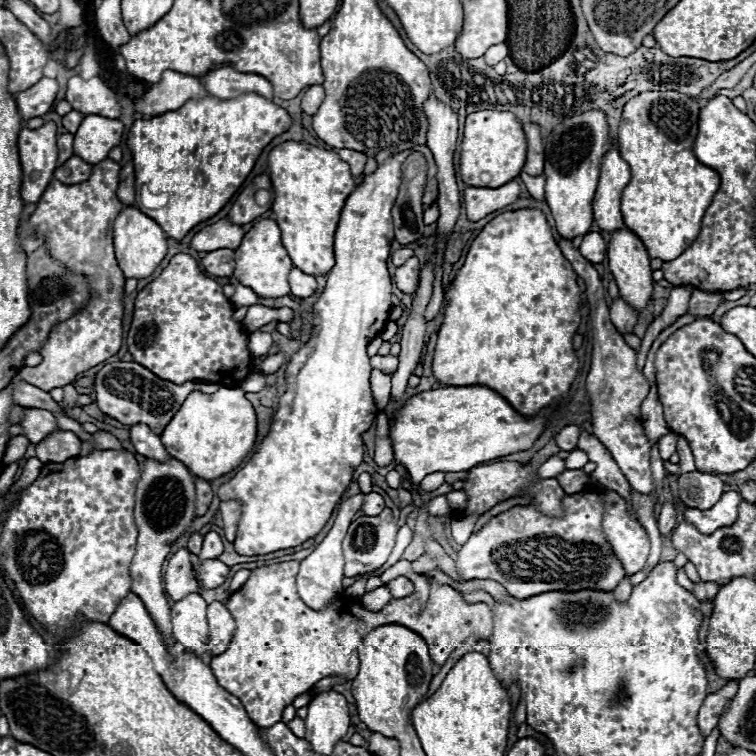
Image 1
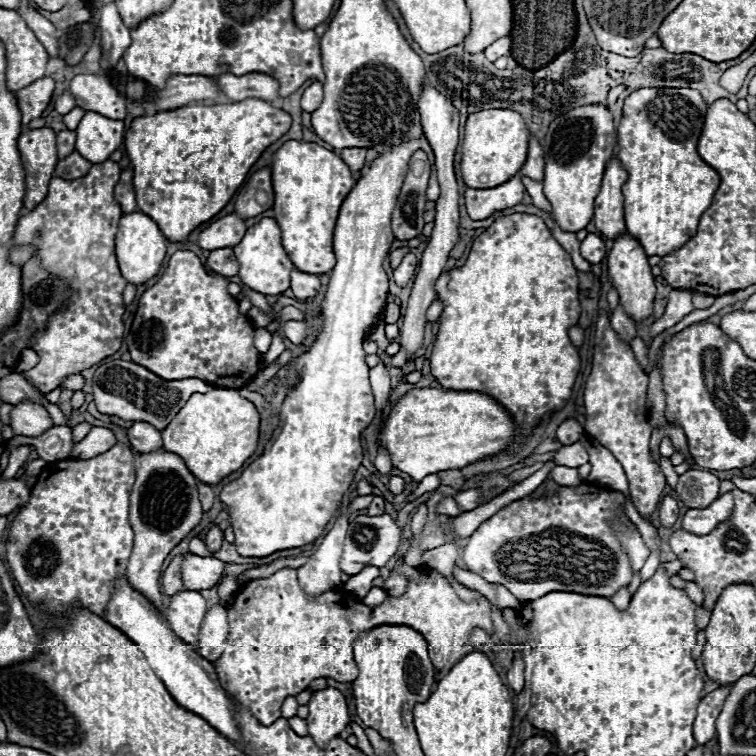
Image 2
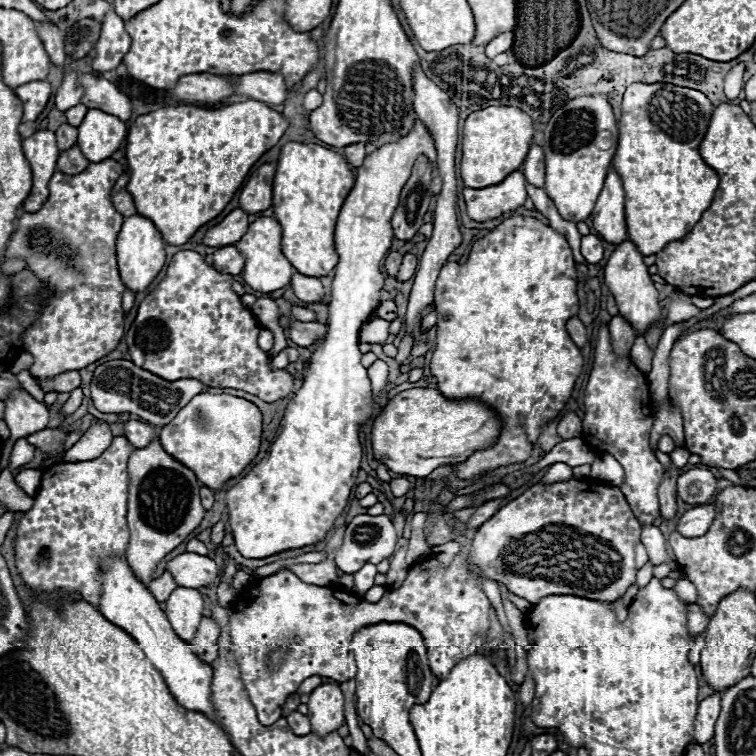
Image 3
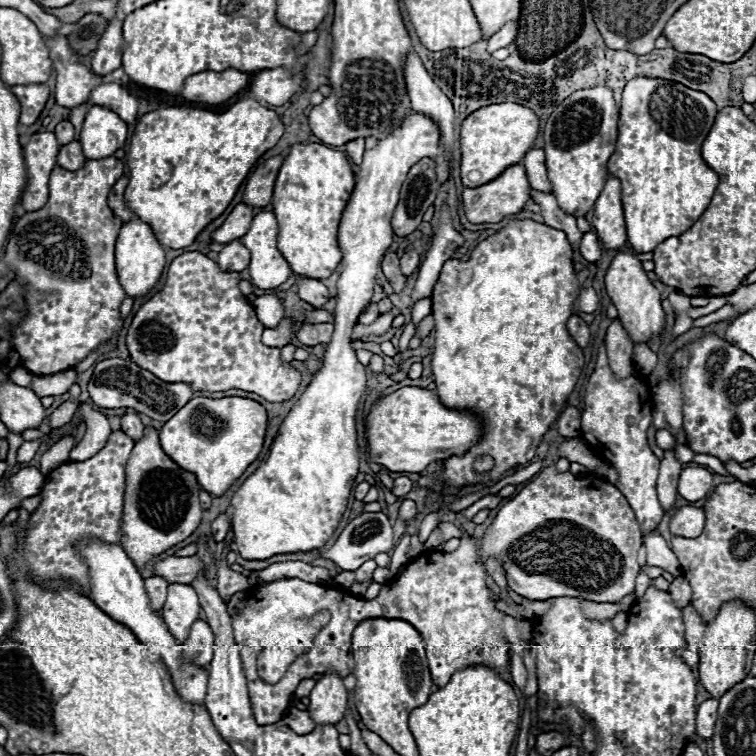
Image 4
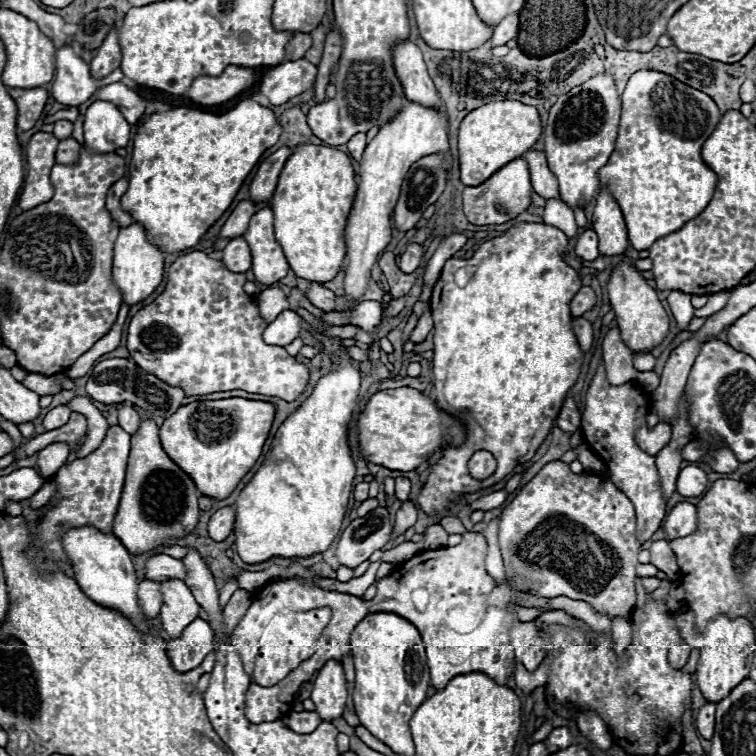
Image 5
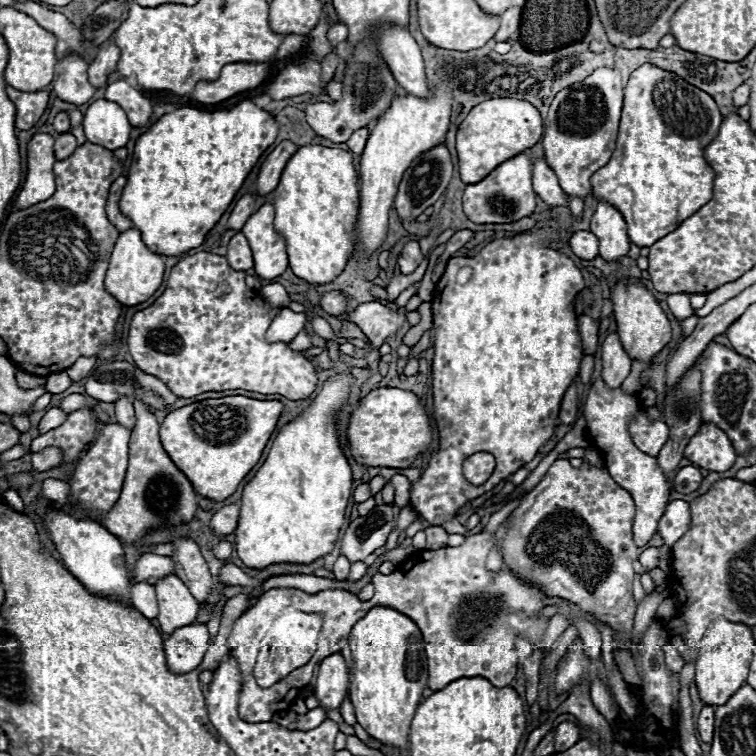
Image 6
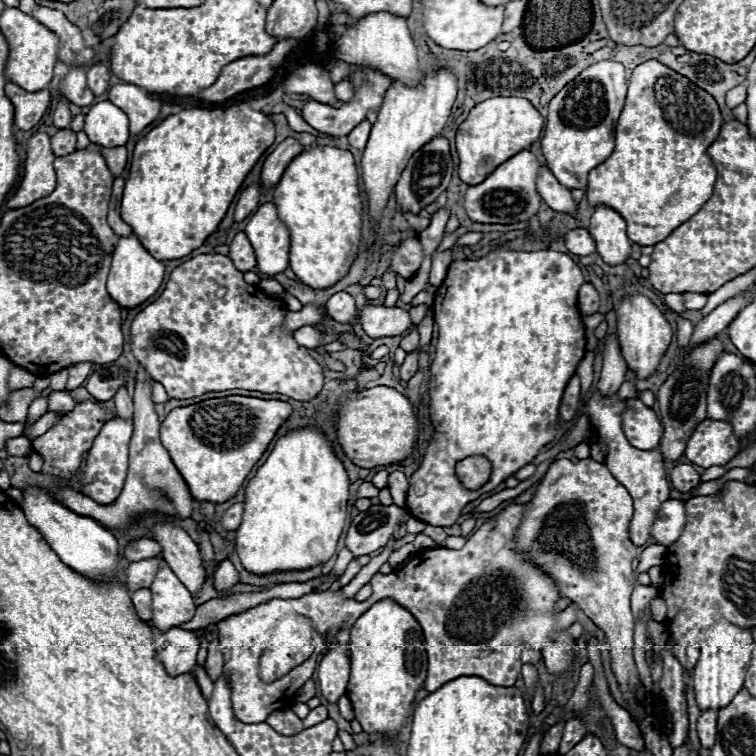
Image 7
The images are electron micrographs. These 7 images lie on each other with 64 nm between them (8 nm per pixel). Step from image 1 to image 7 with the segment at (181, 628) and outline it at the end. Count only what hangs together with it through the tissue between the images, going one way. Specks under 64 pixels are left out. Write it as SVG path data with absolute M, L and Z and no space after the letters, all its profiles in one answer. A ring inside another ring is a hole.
M166 562L158 566L156 578L150 586L152 592L152 624L154 628L166 632L168 628L190 622L196 612L192 594L176 578Z

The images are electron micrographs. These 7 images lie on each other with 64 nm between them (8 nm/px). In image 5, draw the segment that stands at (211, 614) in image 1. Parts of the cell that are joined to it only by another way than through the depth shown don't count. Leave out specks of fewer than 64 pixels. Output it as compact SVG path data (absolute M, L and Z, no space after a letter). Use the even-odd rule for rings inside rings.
M196 618L190 626L184 628L180 638L168 642L166 654L170 656L172 668L176 672L188 672L202 664L206 654L214 644L214 632L206 620Z

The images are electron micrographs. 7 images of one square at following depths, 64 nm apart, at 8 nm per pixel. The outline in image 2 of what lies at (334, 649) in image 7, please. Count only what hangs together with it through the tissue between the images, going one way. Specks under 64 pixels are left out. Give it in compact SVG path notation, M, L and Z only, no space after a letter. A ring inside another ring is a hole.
M336 688L316 690L308 702L308 734L314 742L324 748L328 740L338 736L348 726L348 710L344 694Z

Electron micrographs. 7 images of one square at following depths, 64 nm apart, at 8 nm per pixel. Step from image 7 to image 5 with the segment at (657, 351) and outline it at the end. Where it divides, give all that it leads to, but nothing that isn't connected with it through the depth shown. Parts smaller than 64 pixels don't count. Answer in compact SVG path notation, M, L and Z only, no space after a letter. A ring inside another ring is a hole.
M618 264L614 268L610 282L608 282L608 296L610 296L612 310L616 314L620 336L632 352L636 352L636 354L652 352L654 346L662 344L662 340L668 336L668 330L670 330L668 314L662 308L662 304L656 296L656 290L646 284L642 274L634 266Z

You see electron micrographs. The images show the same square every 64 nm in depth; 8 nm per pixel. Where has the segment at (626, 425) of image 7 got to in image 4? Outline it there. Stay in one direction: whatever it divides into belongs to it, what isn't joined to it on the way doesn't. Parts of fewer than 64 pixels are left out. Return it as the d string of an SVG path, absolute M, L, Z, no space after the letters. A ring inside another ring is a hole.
M658 430L654 440L656 440L656 446L662 448L662 450L668 450L668 448L674 446L674 436L668 430Z

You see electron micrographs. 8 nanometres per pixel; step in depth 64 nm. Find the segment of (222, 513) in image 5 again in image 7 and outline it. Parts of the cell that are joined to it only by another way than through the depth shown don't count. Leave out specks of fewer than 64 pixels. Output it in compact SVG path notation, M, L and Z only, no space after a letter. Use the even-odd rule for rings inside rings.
M244 504L230 506L222 516L222 526L226 530L236 530L240 526L240 522L242 522L242 512L244 512Z

